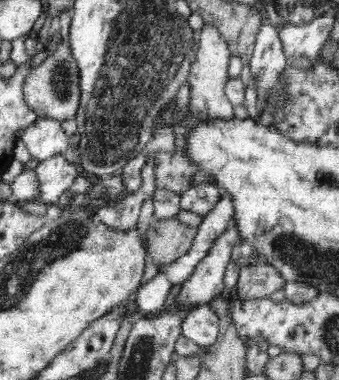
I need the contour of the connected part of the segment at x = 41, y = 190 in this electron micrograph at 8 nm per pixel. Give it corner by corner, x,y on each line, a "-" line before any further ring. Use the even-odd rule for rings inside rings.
63,154
40,162
34,170
39,186
31,201
36,205
63,206
74,179
79,175
76,165
68,163

